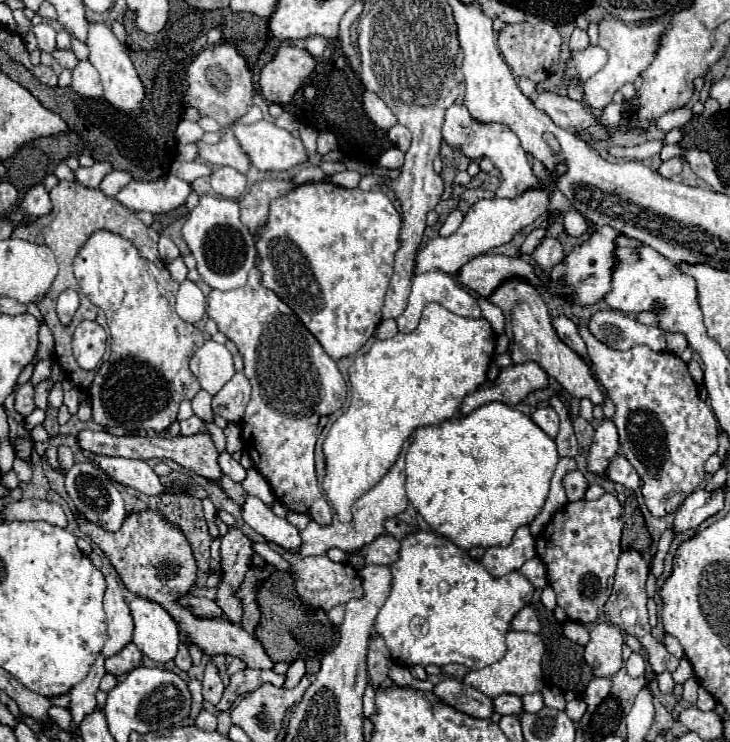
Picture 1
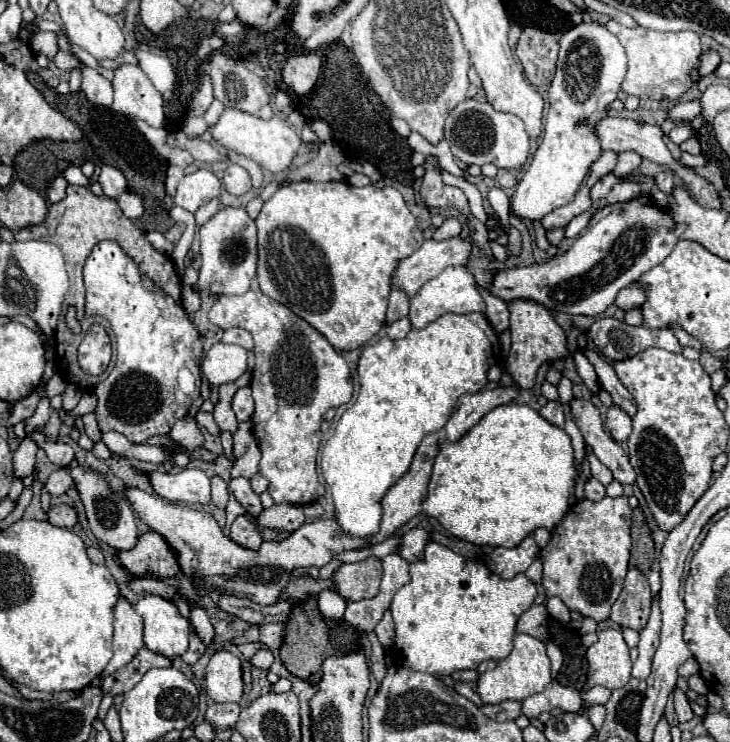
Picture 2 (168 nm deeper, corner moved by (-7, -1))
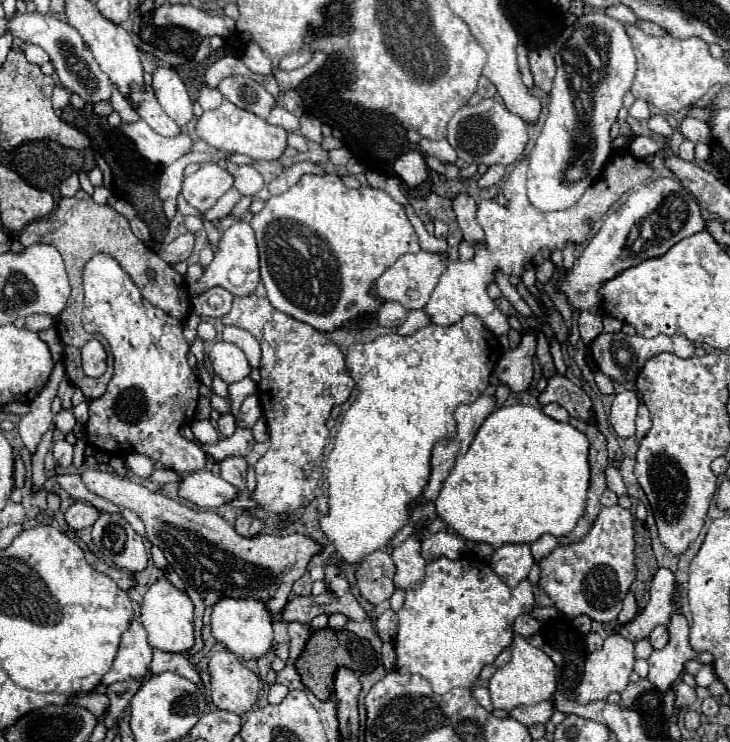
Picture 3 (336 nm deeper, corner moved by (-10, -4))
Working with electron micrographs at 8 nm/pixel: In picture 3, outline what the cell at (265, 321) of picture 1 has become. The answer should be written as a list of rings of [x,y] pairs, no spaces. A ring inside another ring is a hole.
[[[262,283],[252,295],[234,297],[232,311],[224,315],[222,323],[246,329],[262,347],[258,397],[272,445],[254,465],[258,485],[250,497],[264,511],[278,515],[306,507],[322,495],[320,463],[330,439],[330,431],[326,429],[330,409],[342,405],[354,389],[344,355],[322,331],[274,309]]]

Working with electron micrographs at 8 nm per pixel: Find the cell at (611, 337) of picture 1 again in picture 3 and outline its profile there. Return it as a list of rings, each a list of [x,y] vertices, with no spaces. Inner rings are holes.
[[[602,333],[594,339],[594,347],[592,347],[592,357],[594,357],[594,363],[596,367],[608,375],[614,383],[618,385],[632,385],[636,383],[636,377],[640,375],[644,363],[658,355],[658,353],[674,353],[678,357],[694,357],[694,345],[686,339],[686,337],[680,337],[680,335],[658,335],[658,337],[652,337],[652,339],[646,339],[646,337],[640,337],[640,335],[624,335],[624,333]]]

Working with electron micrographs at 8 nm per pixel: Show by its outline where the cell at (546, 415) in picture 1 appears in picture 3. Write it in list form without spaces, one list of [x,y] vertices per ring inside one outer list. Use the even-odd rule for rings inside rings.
[[[548,403],[548,405],[544,405],[542,407],[542,411],[546,413],[546,415],[550,415],[552,419],[556,419],[556,421],[568,421],[568,411],[564,409],[564,407],[560,407],[558,403]]]

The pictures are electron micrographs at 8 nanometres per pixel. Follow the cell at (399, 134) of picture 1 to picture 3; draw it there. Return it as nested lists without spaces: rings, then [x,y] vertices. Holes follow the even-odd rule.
[[[422,139],[420,141],[420,149],[426,155],[434,155],[440,161],[446,163],[454,163],[456,161],[456,149],[446,141],[446,139],[438,139],[438,141],[430,141],[430,139]]]

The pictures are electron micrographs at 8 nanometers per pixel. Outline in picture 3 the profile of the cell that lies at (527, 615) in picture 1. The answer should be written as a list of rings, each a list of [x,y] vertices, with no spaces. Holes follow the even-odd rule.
[[[524,613],[524,615],[516,617],[516,621],[514,621],[514,633],[522,635],[522,637],[530,637],[530,635],[534,635],[538,631],[540,631],[540,623],[532,615]]]

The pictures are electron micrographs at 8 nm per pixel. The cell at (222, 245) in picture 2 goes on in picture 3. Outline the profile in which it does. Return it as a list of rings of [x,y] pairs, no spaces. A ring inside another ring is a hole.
[[[238,221],[234,223],[230,229],[226,229],[220,237],[218,243],[218,253],[214,255],[214,261],[206,267],[204,275],[200,281],[196,281],[194,285],[190,285],[190,295],[200,295],[210,287],[224,287],[228,289],[232,295],[250,295],[256,285],[260,283],[260,271],[258,271],[258,249],[256,249],[256,239],[254,239],[254,231],[246,221]]]

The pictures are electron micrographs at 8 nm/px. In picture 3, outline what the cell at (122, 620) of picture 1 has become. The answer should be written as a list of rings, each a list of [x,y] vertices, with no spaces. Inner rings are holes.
[[[136,619],[130,623],[130,629],[122,635],[118,655],[110,667],[110,671],[102,677],[104,685],[112,685],[116,681],[132,681],[140,679],[148,673],[152,661],[152,647],[146,641],[146,629]]]

